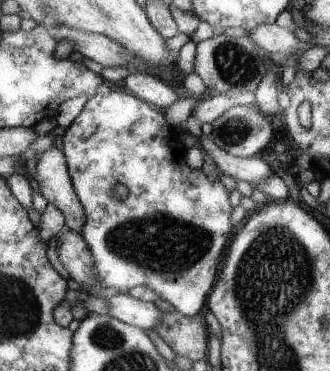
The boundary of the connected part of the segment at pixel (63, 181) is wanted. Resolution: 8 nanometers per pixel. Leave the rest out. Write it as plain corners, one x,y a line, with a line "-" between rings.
53,146
37,154
36,158
33,177
38,182
41,195
63,213
66,228
82,234
85,213
73,190
64,153

